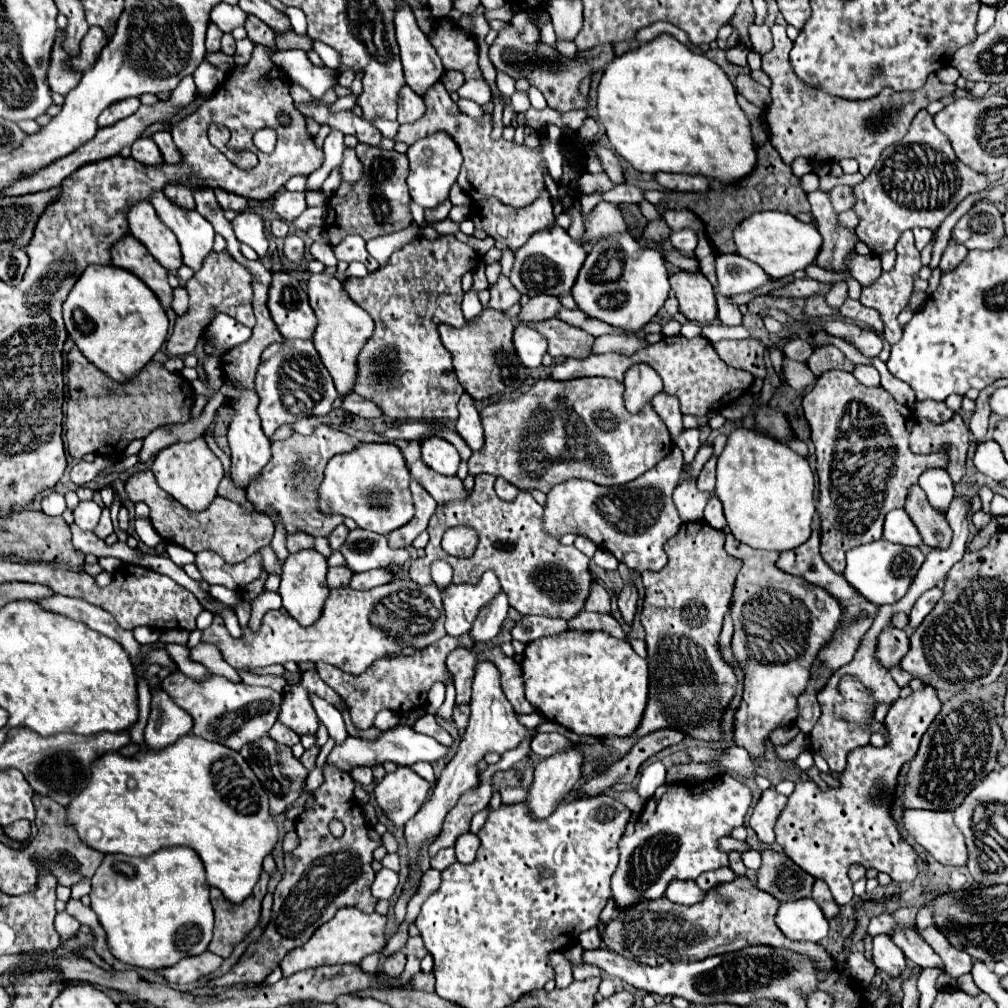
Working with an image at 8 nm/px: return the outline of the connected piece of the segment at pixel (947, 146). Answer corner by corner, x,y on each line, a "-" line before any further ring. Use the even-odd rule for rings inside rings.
927,110
917,112
907,136
887,146
869,176
853,186
853,212
859,216
855,228
873,254
881,254
895,246
903,230
925,226
937,230
939,224
955,210
955,206
969,194
987,188
987,176
973,172
957,160
951,142
943,136

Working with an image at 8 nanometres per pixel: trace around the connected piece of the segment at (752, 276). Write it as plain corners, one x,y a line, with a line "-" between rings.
717,254
717,290
723,296
751,292
775,282
781,282
781,278
769,276
759,264
739,254

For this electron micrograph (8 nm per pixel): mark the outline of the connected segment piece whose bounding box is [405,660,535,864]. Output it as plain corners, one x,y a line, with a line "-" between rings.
481,660
475,666
475,678
473,678
473,696
471,696
471,718
467,724
467,730
459,742
459,750
453,756
453,760
443,768
435,790
427,798
427,802
421,806
421,810
405,824
405,840
407,840
407,856
409,862
415,864
421,860
421,848
425,842
435,840
441,834
441,824
447,816
447,812
455,806
459,796
467,790
473,790
479,786
479,762
485,758
487,752
507,752
519,744
519,740
535,736
535,732
527,730
515,720
515,710
511,708
509,700
505,698
501,690
501,674
497,666
489,660

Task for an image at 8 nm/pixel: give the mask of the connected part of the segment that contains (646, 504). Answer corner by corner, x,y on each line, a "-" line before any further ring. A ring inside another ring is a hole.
675,446
667,458
663,458
647,474
627,482
623,486
597,486
587,480
569,480
555,486
547,494
543,510
543,528
555,538
563,534
581,534
593,540
599,548
609,550
619,562
631,570
661,570
667,564
663,544
679,530
681,520
675,512
671,494
679,482
683,468
683,452

